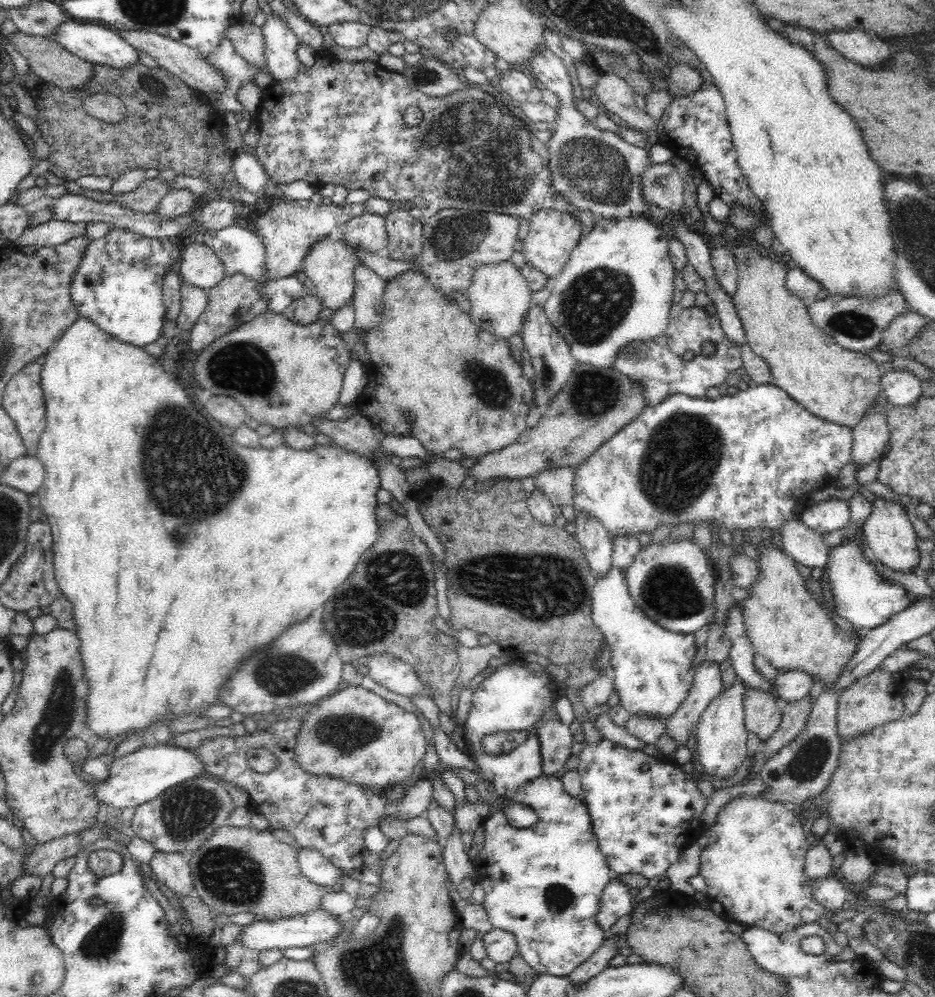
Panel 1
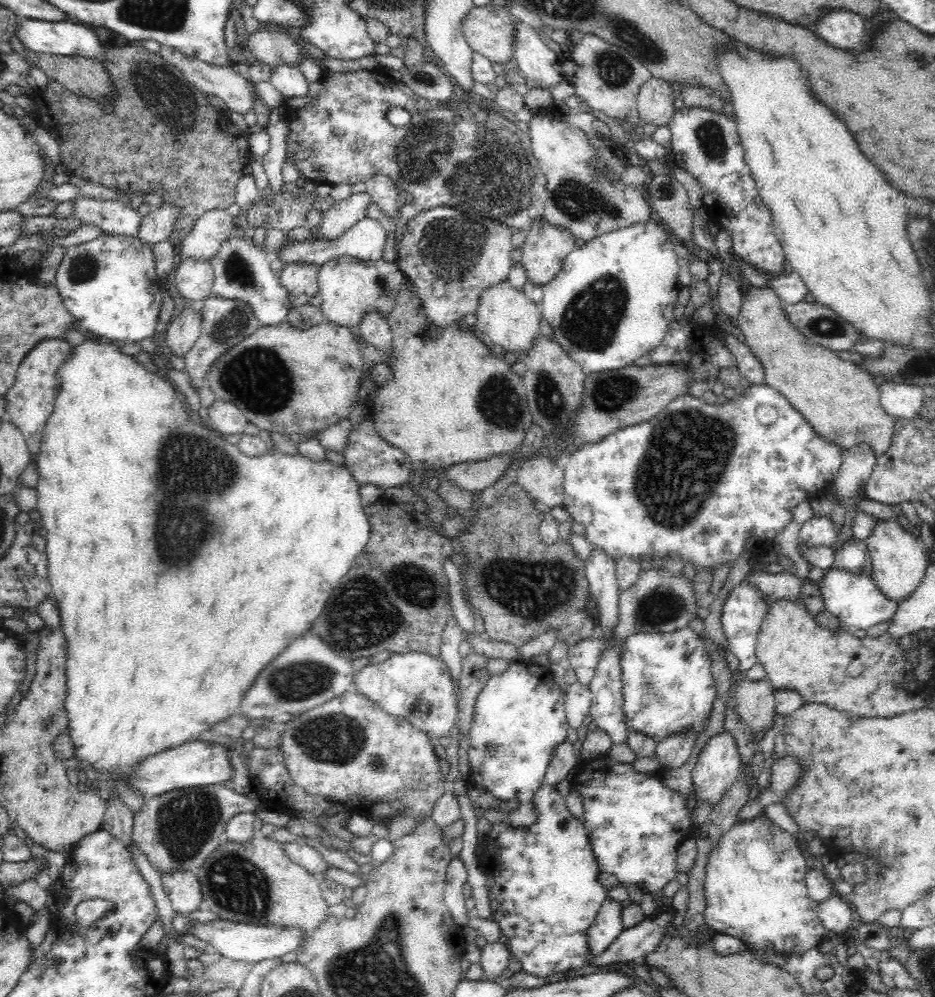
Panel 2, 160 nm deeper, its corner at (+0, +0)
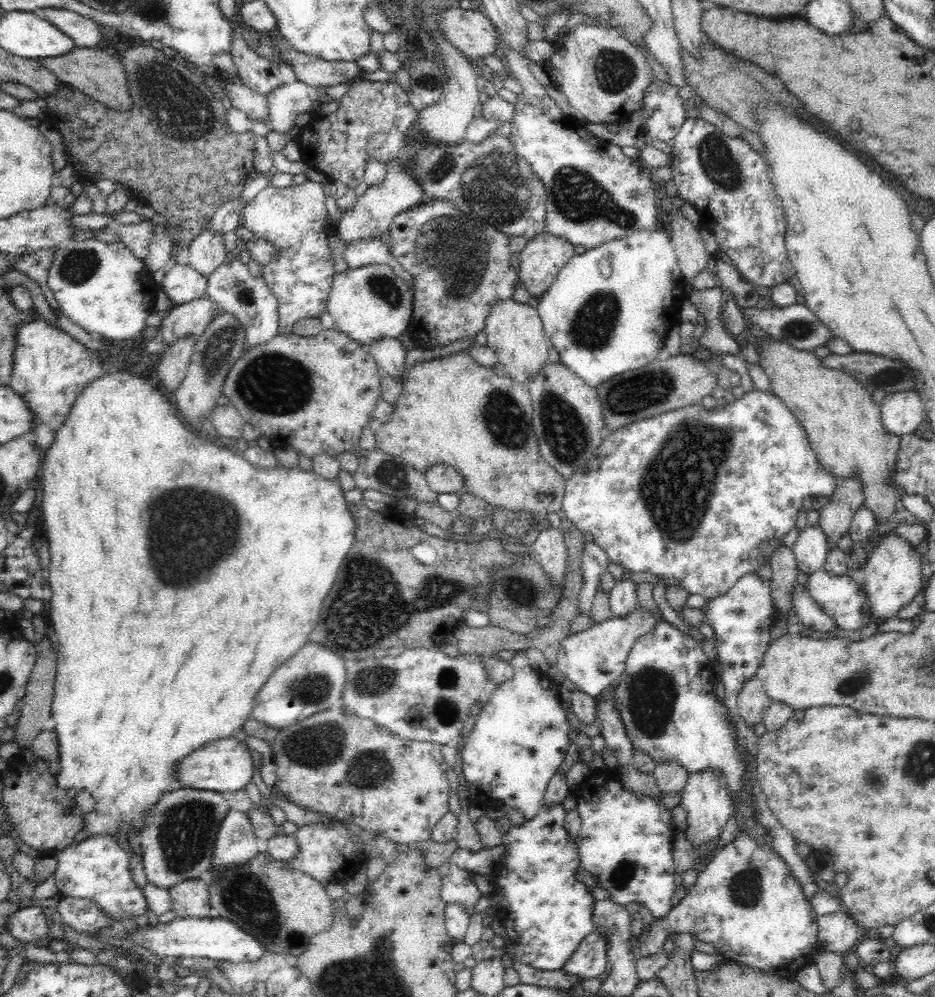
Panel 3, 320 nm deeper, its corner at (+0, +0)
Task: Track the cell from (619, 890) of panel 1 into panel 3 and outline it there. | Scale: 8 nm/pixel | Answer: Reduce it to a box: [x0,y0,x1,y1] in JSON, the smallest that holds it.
[561,930,607,981]

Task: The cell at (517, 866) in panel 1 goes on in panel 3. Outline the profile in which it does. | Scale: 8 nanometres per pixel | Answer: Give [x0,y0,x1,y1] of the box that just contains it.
[493,804,595,971]

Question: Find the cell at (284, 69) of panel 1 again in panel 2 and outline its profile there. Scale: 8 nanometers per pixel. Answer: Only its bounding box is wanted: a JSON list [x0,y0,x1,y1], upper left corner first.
[271,63,310,105]

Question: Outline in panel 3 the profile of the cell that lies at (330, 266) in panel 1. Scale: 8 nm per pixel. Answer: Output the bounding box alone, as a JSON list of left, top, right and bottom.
[327,264,415,348]

